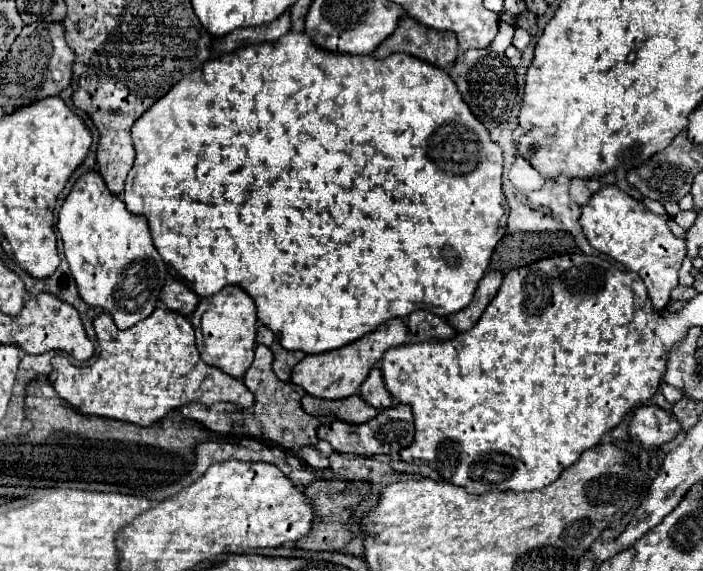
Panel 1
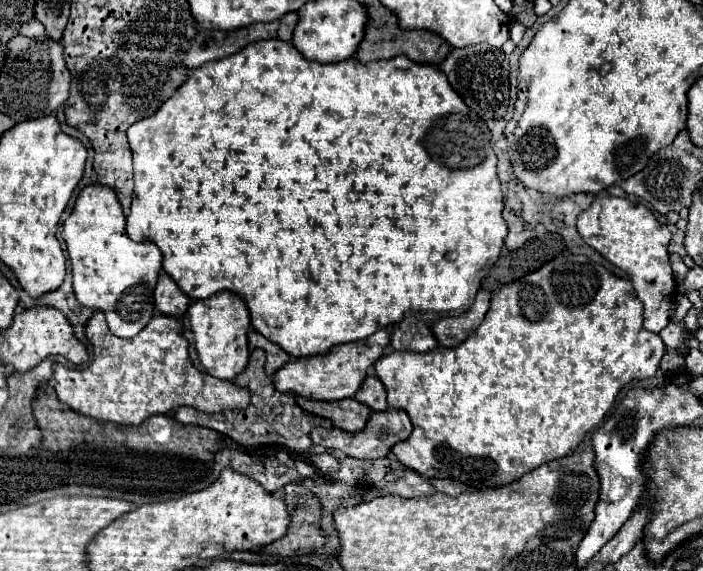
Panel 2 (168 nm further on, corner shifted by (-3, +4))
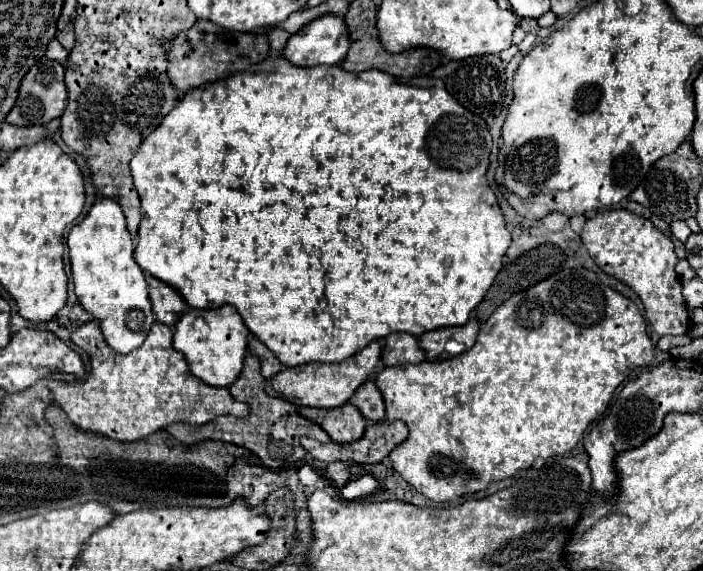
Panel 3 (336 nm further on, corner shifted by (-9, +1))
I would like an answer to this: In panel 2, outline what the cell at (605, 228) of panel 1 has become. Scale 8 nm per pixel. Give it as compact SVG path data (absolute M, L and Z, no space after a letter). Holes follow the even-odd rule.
M597 194L593 204L579 214L577 230L581 238L601 252L617 268L625 270L643 302L643 326L651 332L661 332L669 324L669 310L675 294L675 278L669 266L667 246L673 238L671 230L661 224L645 206L635 206L627 198Z

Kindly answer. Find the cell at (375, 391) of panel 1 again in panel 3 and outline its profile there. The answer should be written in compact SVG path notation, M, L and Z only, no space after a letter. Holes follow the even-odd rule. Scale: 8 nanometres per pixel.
M365 381L355 395L351 397L351 403L361 411L361 415L371 423L381 423L385 419L385 405L379 389L375 387L375 381Z

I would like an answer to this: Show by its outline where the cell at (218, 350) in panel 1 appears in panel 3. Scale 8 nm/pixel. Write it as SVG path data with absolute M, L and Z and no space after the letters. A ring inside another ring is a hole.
M223 305L207 311L191 309L175 325L173 349L183 353L191 373L197 379L201 379L205 385L229 387L229 383L233 383L243 369L247 335L249 335L249 329L245 327L237 309L231 305Z

